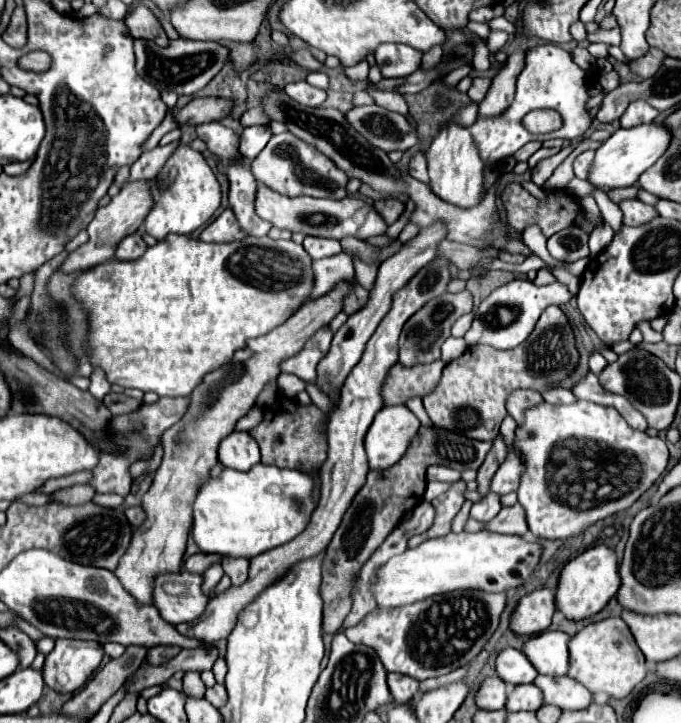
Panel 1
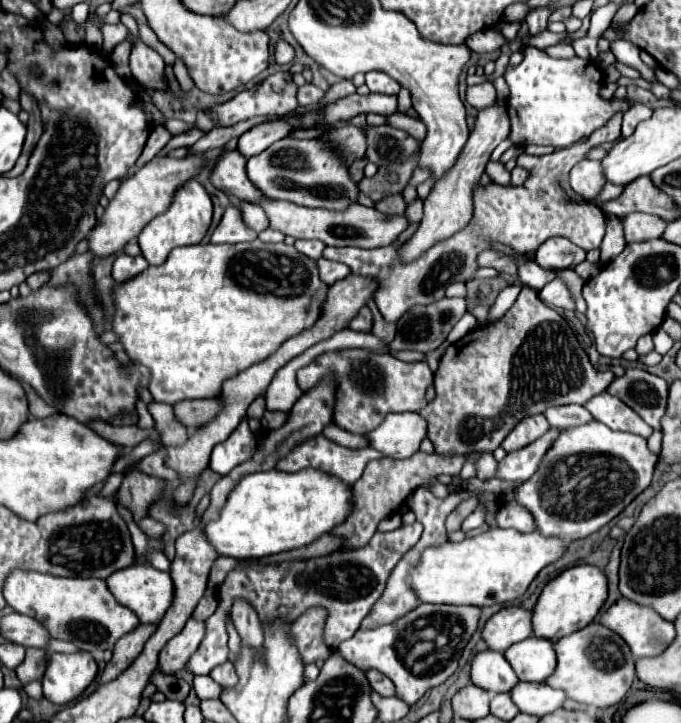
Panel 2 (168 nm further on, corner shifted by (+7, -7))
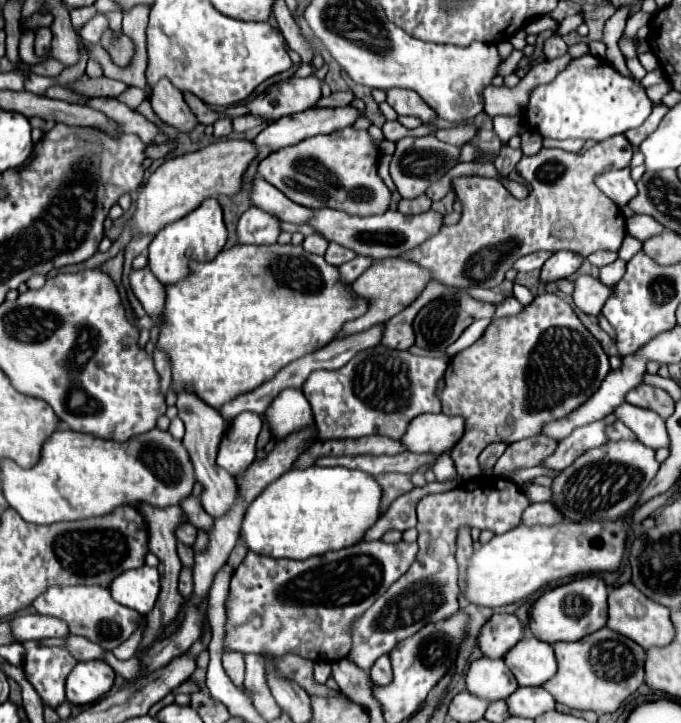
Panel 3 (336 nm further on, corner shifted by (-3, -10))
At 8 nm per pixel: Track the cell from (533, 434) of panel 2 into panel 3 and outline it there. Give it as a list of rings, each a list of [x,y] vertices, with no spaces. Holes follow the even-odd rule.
[[[534,435],[530,439],[522,439],[518,443],[510,443],[504,455],[494,465],[496,477],[508,477],[516,469],[536,467],[540,465],[552,451],[556,449],[556,441],[548,435]]]

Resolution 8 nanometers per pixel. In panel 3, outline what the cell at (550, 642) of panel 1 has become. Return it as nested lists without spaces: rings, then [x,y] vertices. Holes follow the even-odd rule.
[[[536,637],[522,639],[504,655],[504,661],[522,687],[544,685],[556,675],[556,657],[552,645]]]

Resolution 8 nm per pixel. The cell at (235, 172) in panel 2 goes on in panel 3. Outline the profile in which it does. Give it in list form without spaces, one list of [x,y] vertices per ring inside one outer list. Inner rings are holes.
[[[260,175],[254,177],[252,189],[250,189],[250,201],[254,207],[260,207],[266,213],[274,215],[276,219],[290,221],[294,225],[304,225],[306,219],[312,217],[310,209],[306,209],[298,203],[292,203],[286,195],[282,195],[276,187],[272,187]]]

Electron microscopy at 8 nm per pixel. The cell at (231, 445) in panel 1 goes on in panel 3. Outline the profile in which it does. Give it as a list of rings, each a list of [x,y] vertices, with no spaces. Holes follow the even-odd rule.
[[[242,413],[230,423],[218,451],[216,463],[232,477],[242,475],[246,467],[256,459],[256,437],[262,429],[260,415]]]

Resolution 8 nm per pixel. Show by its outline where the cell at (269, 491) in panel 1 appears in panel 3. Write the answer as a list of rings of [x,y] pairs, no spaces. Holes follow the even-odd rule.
[[[308,467],[308,469],[294,469],[284,473],[280,479],[270,483],[258,499],[248,507],[246,517],[242,521],[240,539],[244,545],[260,555],[266,557],[286,557],[286,559],[308,559],[314,555],[324,555],[326,551],[338,551],[358,543],[364,531],[374,525],[380,517],[380,485],[374,477],[352,471],[346,467]]]

